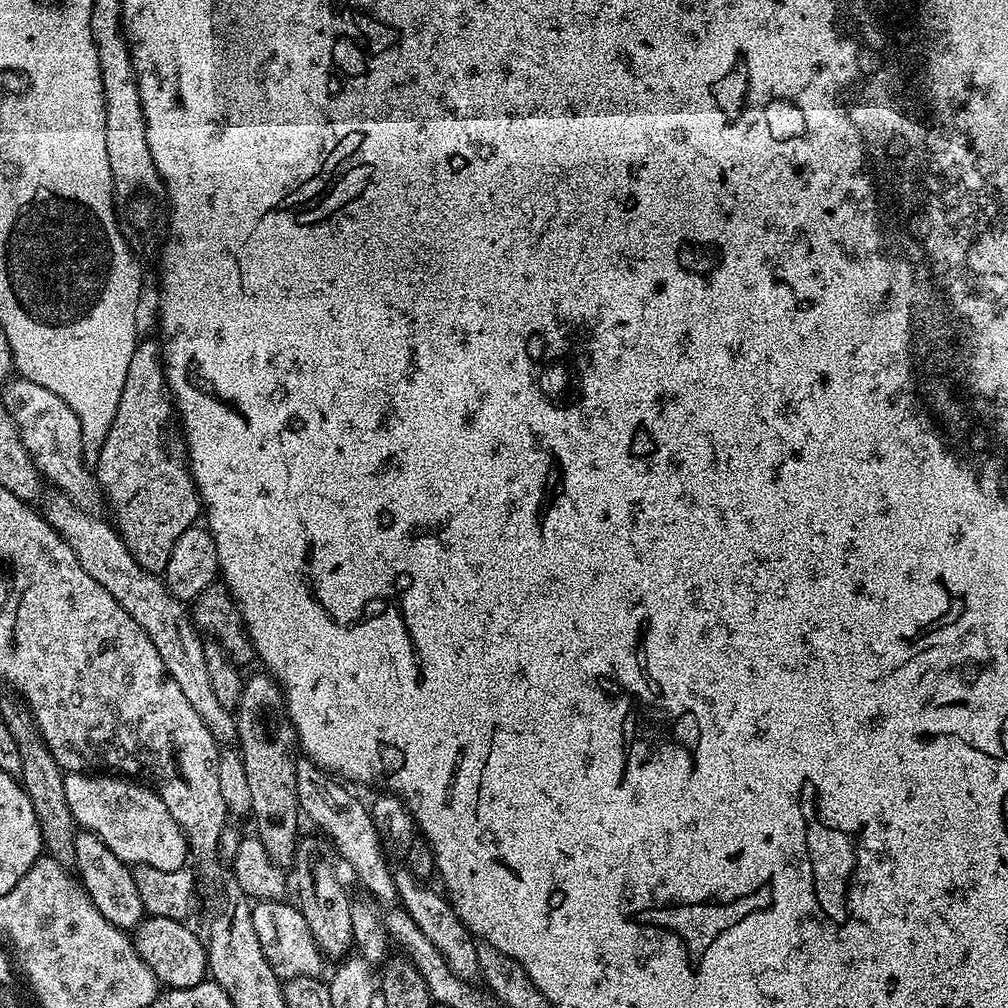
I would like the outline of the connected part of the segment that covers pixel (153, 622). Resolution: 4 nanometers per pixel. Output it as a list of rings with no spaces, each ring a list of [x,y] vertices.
[[[64,493],[54,494],[48,502],[48,512],[46,511],[48,524],[70,546],[86,574],[106,589],[138,622],[154,643],[159,658],[166,666],[168,676],[174,678],[174,682],[178,682],[178,690],[186,694],[186,699],[190,706],[194,706],[198,718],[206,722],[206,730],[210,730],[217,745],[235,745],[238,740],[235,715],[224,708],[213,693],[213,687],[210,686],[210,670],[206,670],[203,639],[187,614],[185,605],[169,592],[157,575],[138,566],[124,540],[109,521],[106,523],[100,520],[101,517],[76,506]]]

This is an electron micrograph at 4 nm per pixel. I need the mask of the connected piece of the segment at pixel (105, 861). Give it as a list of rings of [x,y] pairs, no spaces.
[[[77,831],[74,854],[74,872],[78,883],[90,898],[90,902],[94,902],[98,914],[102,914],[102,918],[106,918],[106,922],[110,922],[116,928],[135,929],[136,925],[145,919],[146,913],[142,894],[138,894],[138,886],[134,886],[132,868],[118,859],[110,850],[110,846],[106,846],[106,842],[99,840],[92,832]]]

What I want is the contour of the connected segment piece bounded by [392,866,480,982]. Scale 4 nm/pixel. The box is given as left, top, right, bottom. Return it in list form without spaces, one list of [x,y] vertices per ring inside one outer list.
[[[397,867],[392,873],[397,899],[402,910],[414,919],[414,924],[422,930],[422,934],[425,934],[426,938],[437,947],[438,952],[446,958],[450,970],[463,980],[473,981],[479,975],[480,963],[477,960],[477,943],[471,932],[458,918],[451,901],[443,893],[428,888],[427,883],[417,879],[413,869],[403,867],[400,869]]]

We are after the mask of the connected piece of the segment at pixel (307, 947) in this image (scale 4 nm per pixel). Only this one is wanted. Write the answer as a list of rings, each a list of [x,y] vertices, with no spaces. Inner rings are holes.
[[[262,900],[252,904],[254,934],[258,934],[262,954],[266,954],[270,970],[274,970],[274,974],[279,976],[281,981],[287,982],[307,976],[319,977],[324,964],[326,965],[326,957],[318,942],[314,942],[314,934],[310,926],[306,926],[306,918],[302,918],[299,907],[295,903],[288,903],[281,900]]]

